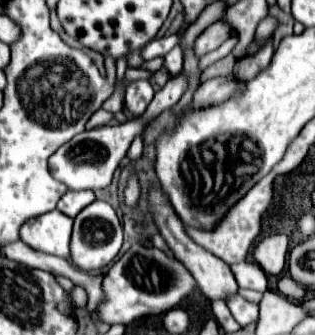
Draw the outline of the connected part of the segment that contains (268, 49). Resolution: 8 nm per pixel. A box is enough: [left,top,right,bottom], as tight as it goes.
[235,41,273,81]

